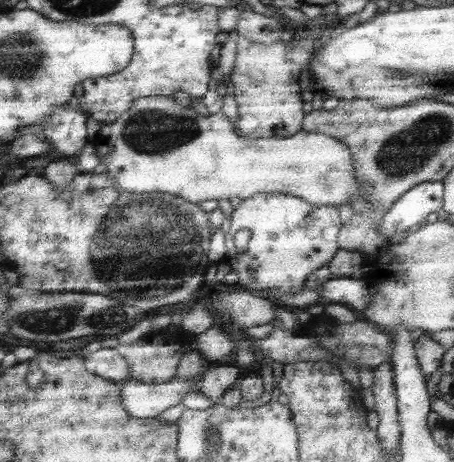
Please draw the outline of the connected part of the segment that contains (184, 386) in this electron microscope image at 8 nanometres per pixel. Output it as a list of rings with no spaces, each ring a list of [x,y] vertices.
[[[129,380],[121,384],[123,400],[131,416],[135,418],[157,418],[167,408],[183,404],[187,394],[193,390],[193,382],[171,380],[163,384],[143,384],[137,380]]]

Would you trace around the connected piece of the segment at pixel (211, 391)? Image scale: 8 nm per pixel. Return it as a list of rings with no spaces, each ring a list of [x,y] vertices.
[[[219,364],[219,366],[213,366],[207,374],[201,376],[201,380],[197,382],[197,388],[207,396],[211,398],[215,404],[219,404],[221,396],[225,392],[229,392],[229,388],[237,386],[241,380],[241,374],[239,374],[239,368],[235,366],[229,366],[229,364]]]

